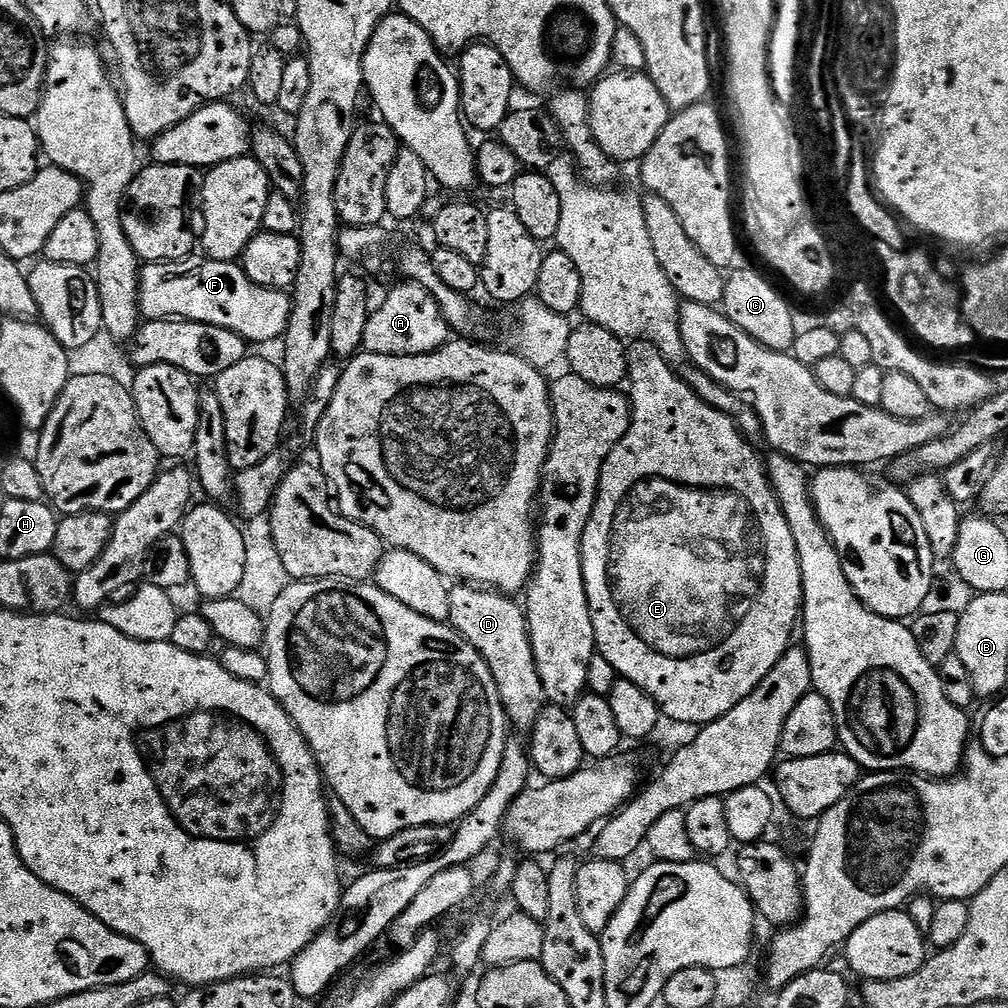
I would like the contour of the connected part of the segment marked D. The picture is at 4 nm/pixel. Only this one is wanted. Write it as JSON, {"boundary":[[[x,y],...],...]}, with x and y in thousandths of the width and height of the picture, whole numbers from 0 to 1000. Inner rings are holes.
{"boundary":[[[452,581],[445,586],[444,592],[446,593],[446,609],[443,618],[447,619],[456,631],[460,631],[462,637],[466,637],[466,641],[470,641],[470,645],[474,645],[474,649],[482,657],[482,661],[494,681],[494,688],[505,719],[509,723],[528,723],[537,706],[540,705],[542,695],[538,673],[534,669],[534,661],[530,657],[530,645],[524,628],[524,612],[521,604],[517,600],[515,603],[508,596],[511,594],[479,581]]]}

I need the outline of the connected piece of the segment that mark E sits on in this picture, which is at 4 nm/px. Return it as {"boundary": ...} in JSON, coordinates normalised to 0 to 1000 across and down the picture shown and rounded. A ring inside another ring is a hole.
{"boundary":[[[644,337],[626,338],[621,345],[621,359],[623,360],[622,380],[627,381],[627,389],[625,388],[627,420],[623,423],[623,430],[611,439],[609,446],[605,446],[605,450],[599,455],[589,506],[585,510],[585,518],[581,518],[581,526],[577,526],[575,549],[577,550],[577,577],[581,577],[581,601],[585,601],[585,617],[589,617],[591,646],[597,653],[601,653],[601,657],[605,657],[605,661],[609,661],[612,672],[629,677],[629,681],[641,685],[641,688],[649,692],[649,696],[662,713],[664,710],[675,718],[697,720],[716,712],[716,708],[728,704],[728,700],[732,700],[732,696],[736,696],[736,692],[745,688],[754,680],[756,673],[760,673],[760,669],[768,665],[776,649],[780,649],[780,645],[787,642],[786,626],[789,623],[791,626],[798,605],[796,558],[792,558],[792,542],[788,539],[788,530],[780,518],[780,510],[776,510],[776,502],[768,490],[766,480],[762,477],[759,457],[756,452],[754,456],[753,450],[742,441],[745,439],[731,425],[730,418],[718,409],[713,409],[710,405],[696,399],[696,395],[692,395],[689,387],[684,384],[682,376],[676,370],[674,373],[667,366],[670,364]],[[650,472],[655,476],[647,476]],[[698,484],[719,484],[722,488],[701,488]],[[726,488],[731,488],[735,493],[729,492]],[[741,499],[750,511],[750,520],[754,523],[755,534],[758,535],[758,548],[754,545],[754,532],[746,521],[746,508],[742,505]],[[667,651],[687,652],[684,655],[670,655]]]}

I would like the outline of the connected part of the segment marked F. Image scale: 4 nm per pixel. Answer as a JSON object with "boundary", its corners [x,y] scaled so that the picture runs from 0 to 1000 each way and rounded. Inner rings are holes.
{"boundary":[[[205,256],[147,260],[139,267],[139,313],[148,317],[191,317],[220,323],[244,339],[264,340],[281,334],[288,319],[290,296],[285,289],[256,284],[237,261]]]}

